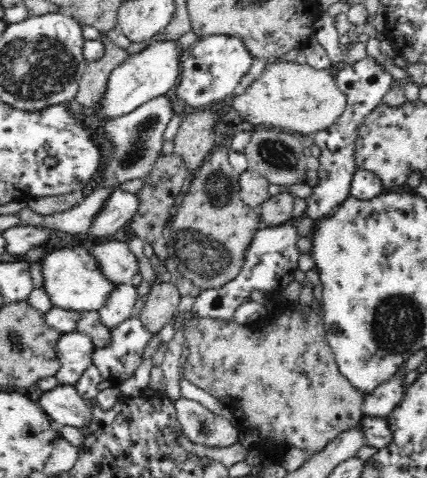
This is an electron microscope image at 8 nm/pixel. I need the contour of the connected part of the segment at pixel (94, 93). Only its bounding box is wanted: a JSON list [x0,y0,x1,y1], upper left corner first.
[74,37,129,107]

